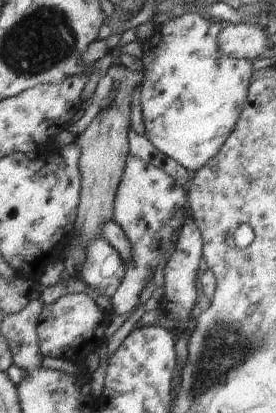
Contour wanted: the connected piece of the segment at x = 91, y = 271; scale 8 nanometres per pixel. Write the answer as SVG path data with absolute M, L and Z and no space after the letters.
M97 237L87 247L86 261L78 268L77 277L98 293L110 297L121 285L125 270L126 265L115 248L102 237Z

